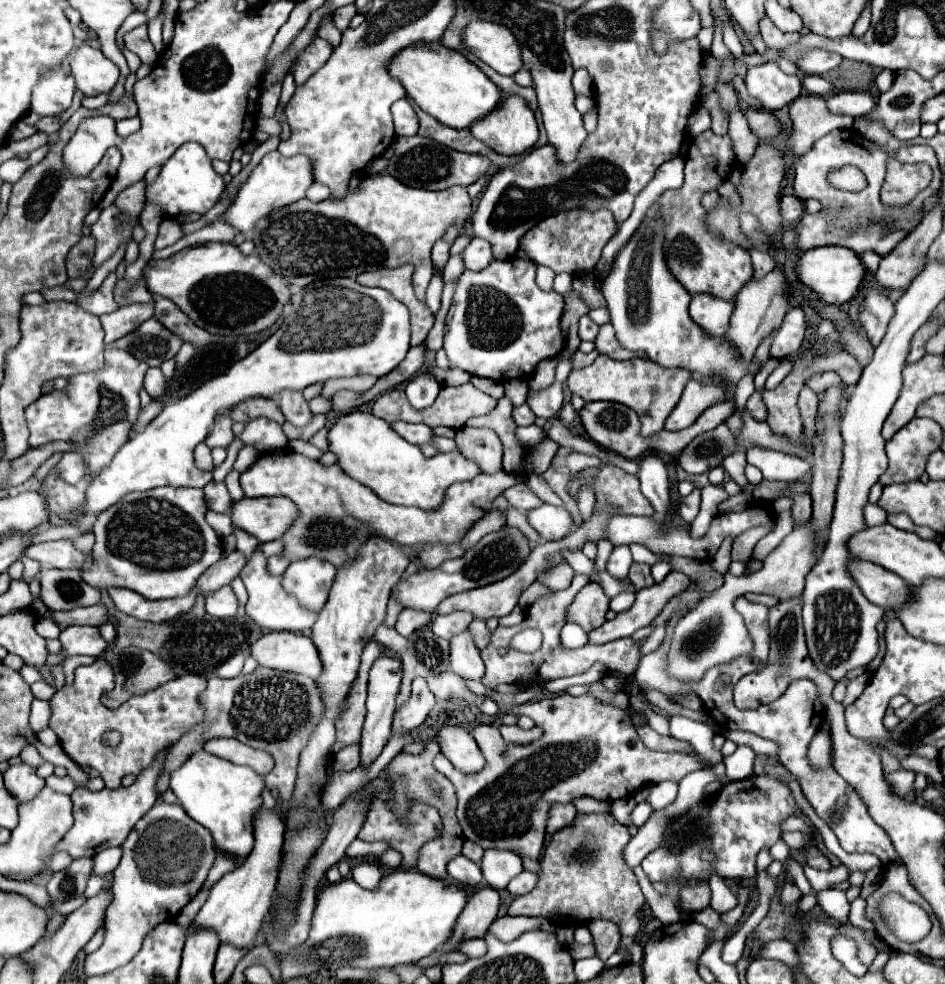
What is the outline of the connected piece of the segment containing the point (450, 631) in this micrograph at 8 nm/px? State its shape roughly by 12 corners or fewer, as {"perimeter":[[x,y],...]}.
{"perimeter":[[469,612],[435,616],[431,630],[449,640],[475,616]]}

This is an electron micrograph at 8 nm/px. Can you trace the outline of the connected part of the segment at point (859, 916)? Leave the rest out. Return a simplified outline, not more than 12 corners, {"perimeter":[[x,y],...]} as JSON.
{"perimeter":[[859,896],[851,902],[849,914],[853,926],[873,930],[865,918],[865,900]]}

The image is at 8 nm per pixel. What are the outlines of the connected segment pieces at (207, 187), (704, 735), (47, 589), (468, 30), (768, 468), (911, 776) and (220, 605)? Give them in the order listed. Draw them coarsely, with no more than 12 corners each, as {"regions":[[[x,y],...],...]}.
{"regions":[[[187,142],[147,186],[163,218],[207,214],[223,176]],[[671,716],[671,734],[689,742],[711,766],[723,760],[713,748],[715,730],[685,716]],[[39,570],[49,610],[99,604],[81,570]],[[473,20],[463,46],[495,72],[513,76],[523,64],[501,24]],[[749,448],[747,462],[765,480],[793,482],[811,470],[807,460]],[[897,770],[885,776],[901,798],[913,796],[915,772]],[[231,586],[207,596],[207,612],[216,619],[237,614]]]}

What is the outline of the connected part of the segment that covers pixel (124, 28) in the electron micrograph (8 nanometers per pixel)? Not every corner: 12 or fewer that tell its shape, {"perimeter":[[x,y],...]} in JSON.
{"perimeter":[[134,12],[124,20],[116,34],[121,51],[125,48],[124,35],[146,23],[143,12]]}

